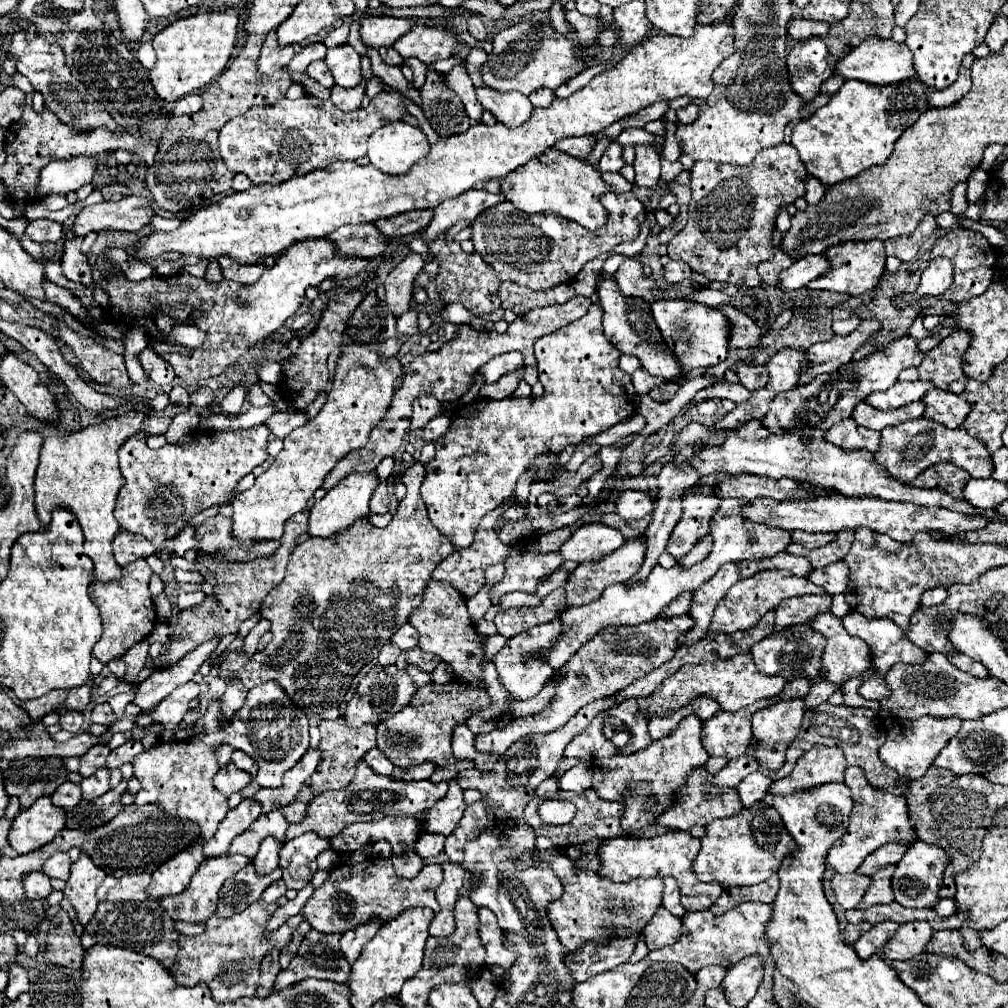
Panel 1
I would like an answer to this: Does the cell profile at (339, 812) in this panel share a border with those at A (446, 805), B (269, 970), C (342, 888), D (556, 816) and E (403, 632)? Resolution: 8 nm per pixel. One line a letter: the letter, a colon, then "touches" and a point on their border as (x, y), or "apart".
A: touches (436, 800)
B: apart
C: apart
D: apart
E: apart

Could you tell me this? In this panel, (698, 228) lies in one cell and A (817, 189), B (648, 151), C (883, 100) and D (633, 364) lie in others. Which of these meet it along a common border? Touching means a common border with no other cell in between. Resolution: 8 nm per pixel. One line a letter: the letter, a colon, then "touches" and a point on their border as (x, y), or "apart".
A: touches (804, 184)
B: apart
C: touches (799, 157)
D: apart

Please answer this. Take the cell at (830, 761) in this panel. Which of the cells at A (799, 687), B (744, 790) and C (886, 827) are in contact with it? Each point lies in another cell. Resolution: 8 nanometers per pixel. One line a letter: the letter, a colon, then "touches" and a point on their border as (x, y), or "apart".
A: apart
B: touches (767, 789)
C: touches (843, 773)

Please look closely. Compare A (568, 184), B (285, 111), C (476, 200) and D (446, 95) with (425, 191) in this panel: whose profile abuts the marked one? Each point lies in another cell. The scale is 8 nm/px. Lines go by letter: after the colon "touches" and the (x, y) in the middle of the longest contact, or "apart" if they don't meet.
A: touches (526, 162)
B: touches (304, 174)
C: touches (452, 198)
D: touches (457, 134)

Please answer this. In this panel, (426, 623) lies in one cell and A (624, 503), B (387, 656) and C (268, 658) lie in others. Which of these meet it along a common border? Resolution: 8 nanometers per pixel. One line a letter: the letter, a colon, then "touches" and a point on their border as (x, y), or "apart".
A: apart
B: apart
C: touches (421, 600)

